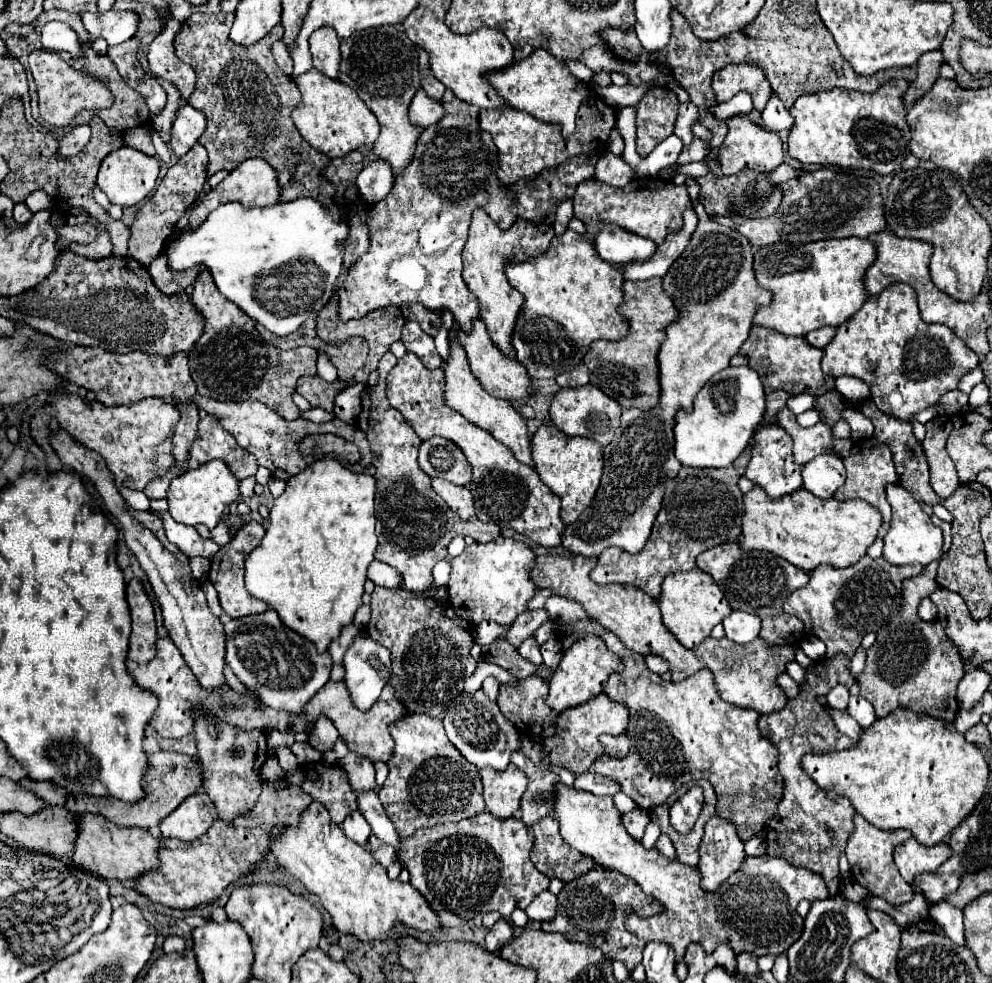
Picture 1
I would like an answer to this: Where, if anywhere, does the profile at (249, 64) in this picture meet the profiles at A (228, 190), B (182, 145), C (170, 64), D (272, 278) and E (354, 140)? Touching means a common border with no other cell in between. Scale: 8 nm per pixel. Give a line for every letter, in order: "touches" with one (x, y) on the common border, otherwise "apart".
A: touches (273, 169)
B: touches (203, 115)
C: touches (184, 62)
D: touches (308, 197)
E: touches (297, 128)

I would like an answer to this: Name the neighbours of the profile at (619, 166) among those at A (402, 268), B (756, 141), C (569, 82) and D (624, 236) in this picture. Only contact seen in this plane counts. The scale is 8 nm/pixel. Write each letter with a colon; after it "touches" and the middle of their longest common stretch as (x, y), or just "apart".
A: touches (595, 165)
B: apart
C: apart
D: apart

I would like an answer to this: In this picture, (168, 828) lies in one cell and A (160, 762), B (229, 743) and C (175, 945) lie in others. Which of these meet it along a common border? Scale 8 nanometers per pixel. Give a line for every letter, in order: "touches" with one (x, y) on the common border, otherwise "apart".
A: touches (177, 807)
B: touches (211, 801)
C: apart

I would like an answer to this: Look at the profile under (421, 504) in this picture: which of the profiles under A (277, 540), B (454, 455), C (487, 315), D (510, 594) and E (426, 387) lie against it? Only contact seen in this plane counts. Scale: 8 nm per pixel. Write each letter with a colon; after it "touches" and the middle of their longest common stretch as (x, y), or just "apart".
A: touches (375, 516)
B: touches (419, 464)
C: apart
D: touches (488, 542)
E: touches (398, 409)

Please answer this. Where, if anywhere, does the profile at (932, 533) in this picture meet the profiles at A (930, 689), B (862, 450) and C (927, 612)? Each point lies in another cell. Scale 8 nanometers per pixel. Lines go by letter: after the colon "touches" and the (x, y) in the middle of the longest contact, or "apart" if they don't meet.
A: touches (929, 562)
B: touches (887, 499)
C: apart

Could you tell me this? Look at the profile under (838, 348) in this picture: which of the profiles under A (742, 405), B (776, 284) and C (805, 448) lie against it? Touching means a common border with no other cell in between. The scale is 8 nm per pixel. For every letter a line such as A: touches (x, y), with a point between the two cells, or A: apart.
A: apart
B: touches (854, 313)
C: apart

